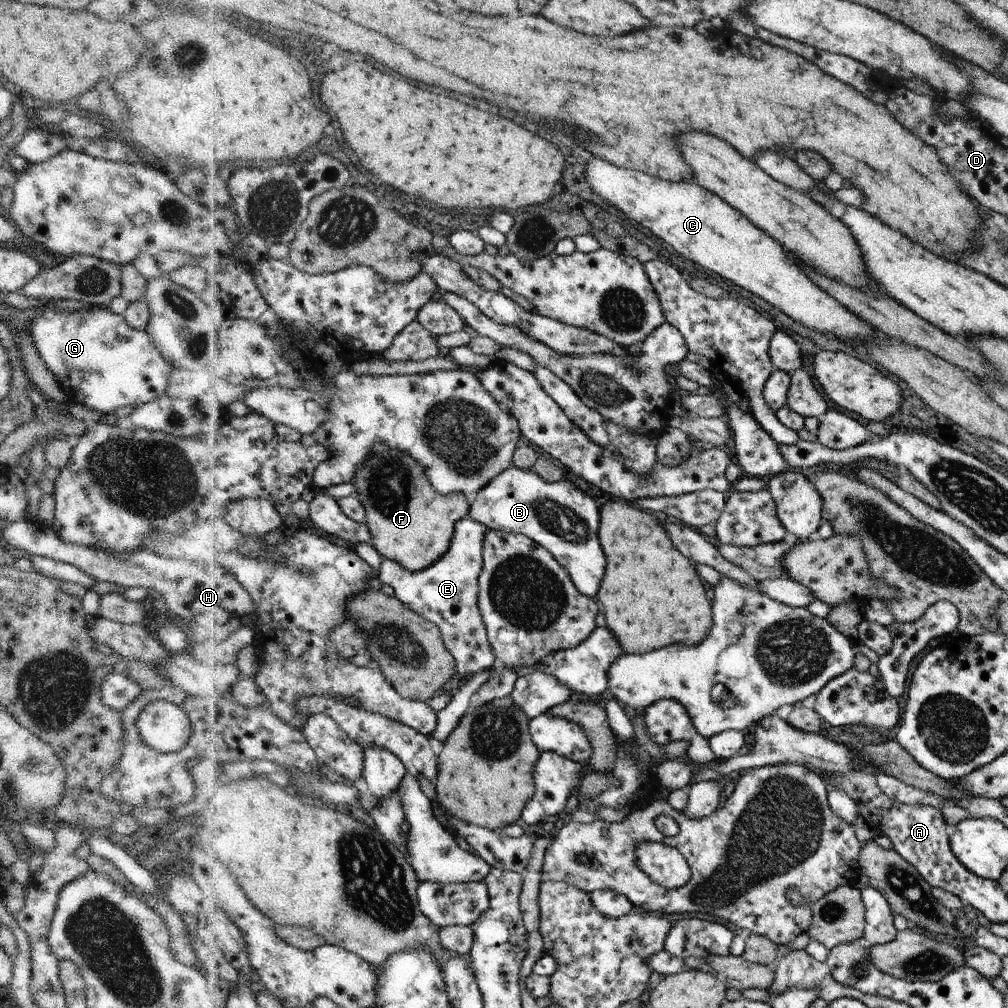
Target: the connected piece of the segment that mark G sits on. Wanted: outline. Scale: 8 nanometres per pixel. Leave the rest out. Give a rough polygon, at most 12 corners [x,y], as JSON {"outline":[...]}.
{"outline":[[108,308],[44,310],[30,334],[69,400],[111,418],[173,367]]}

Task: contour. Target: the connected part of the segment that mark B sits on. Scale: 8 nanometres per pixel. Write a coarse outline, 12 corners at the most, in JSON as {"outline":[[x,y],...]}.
{"outline":[[509,467],[468,514],[546,548],[596,599],[594,500]]}

